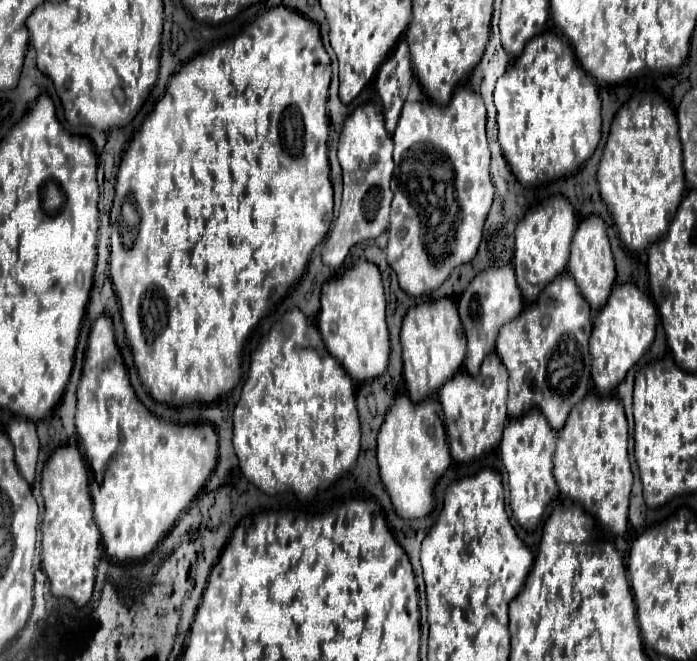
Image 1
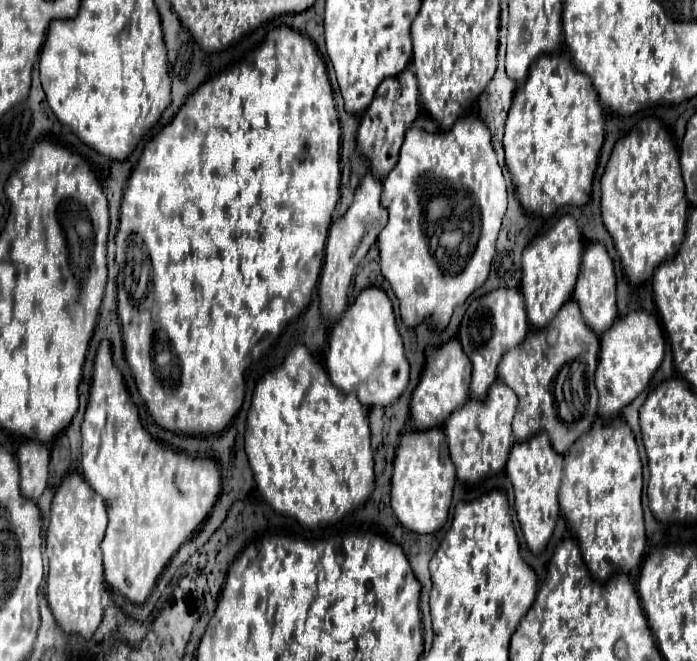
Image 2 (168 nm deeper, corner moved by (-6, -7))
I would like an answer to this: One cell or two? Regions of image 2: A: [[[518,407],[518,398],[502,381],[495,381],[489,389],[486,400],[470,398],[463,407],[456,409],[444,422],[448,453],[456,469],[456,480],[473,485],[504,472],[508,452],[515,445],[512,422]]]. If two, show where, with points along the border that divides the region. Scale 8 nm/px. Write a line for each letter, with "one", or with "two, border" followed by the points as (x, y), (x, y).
A: one

